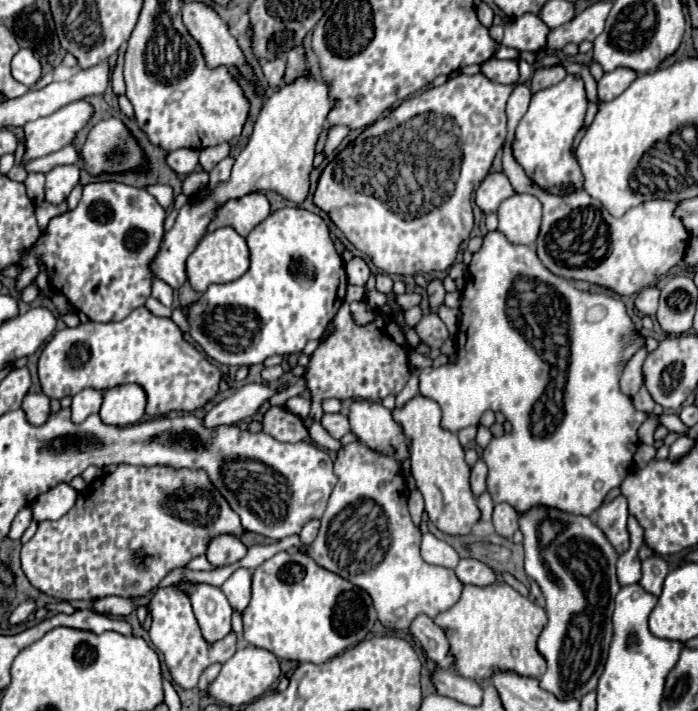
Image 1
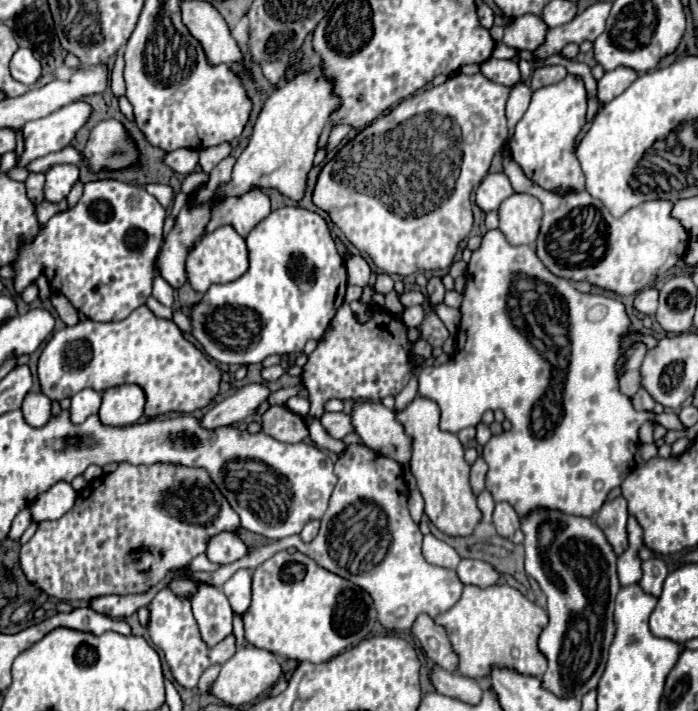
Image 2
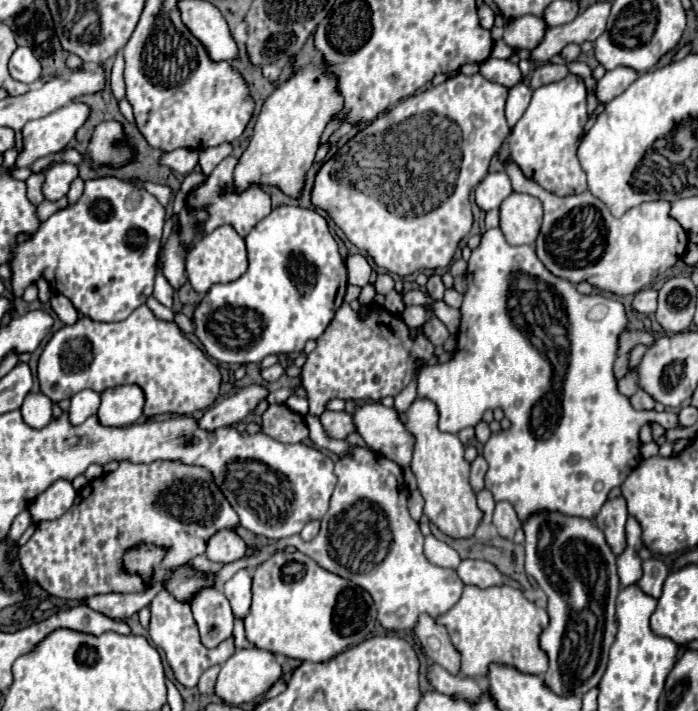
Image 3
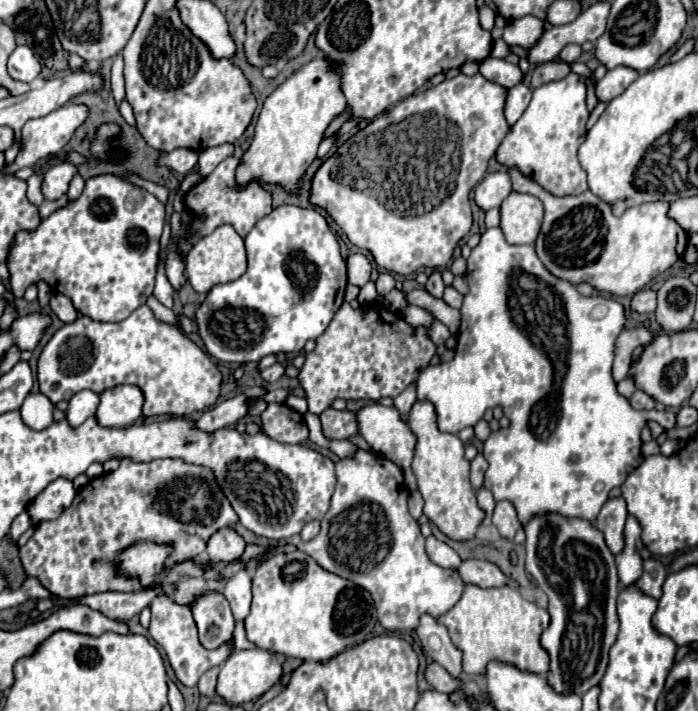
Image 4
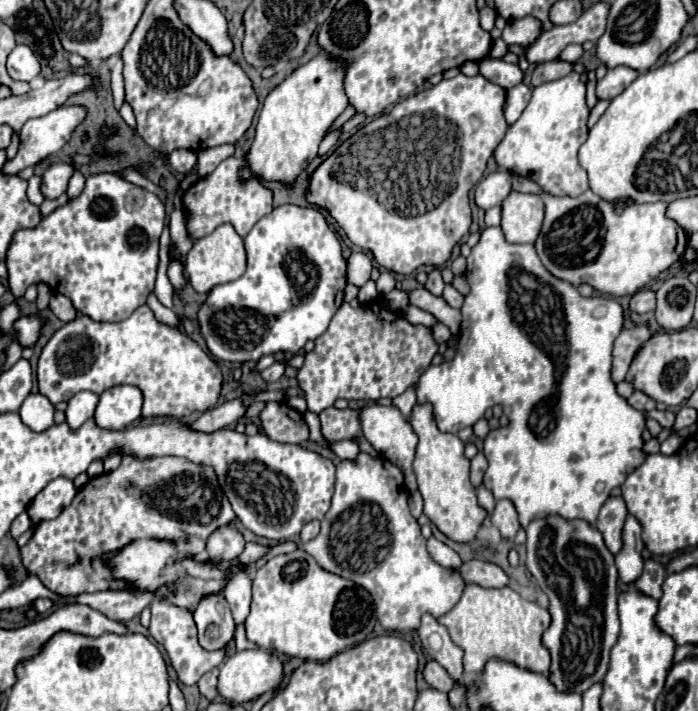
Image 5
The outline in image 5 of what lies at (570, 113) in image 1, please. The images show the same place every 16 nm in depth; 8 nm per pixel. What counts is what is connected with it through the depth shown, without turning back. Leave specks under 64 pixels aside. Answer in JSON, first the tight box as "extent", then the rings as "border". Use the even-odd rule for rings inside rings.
{"extent":[494,72,588,196],"border":[[[570,72],[560,80],[540,84],[532,90],[530,104],[518,122],[508,126],[494,158],[504,170],[520,172],[552,196],[580,196],[588,190],[588,176],[578,164],[578,148],[584,142],[584,136],[588,136],[586,122],[586,84],[580,80],[580,74]]]}

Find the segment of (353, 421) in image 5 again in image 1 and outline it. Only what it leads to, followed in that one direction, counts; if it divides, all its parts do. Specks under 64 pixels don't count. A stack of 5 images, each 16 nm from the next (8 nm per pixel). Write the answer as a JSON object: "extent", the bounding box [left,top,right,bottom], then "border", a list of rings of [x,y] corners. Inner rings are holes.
{"extent":[322,414,350,438],"border":[[[324,414],[322,418],[322,426],[328,430],[330,436],[334,438],[342,438],[346,432],[350,432],[348,428],[348,418],[344,414]]]}

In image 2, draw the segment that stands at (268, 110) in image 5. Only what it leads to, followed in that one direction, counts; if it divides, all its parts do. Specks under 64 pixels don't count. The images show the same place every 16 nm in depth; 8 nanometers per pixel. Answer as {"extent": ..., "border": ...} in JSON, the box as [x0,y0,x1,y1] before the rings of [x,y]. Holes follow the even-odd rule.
{"extent":[214,68,340,202],"border":[[[306,68],[304,74],[298,74],[294,80],[274,90],[260,110],[248,146],[236,158],[230,182],[222,184],[214,198],[224,200],[228,196],[242,196],[254,188],[274,188],[282,196],[300,202],[306,194],[308,172],[314,162],[318,136],[322,134],[330,112],[340,104],[340,100],[332,96],[330,90],[332,84],[320,74],[320,68],[316,72]]]}

